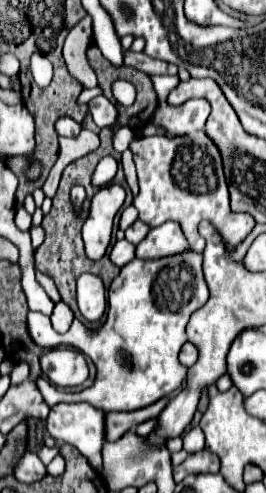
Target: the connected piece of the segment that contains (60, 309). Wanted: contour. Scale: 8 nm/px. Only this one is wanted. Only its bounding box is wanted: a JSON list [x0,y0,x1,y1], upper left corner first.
[50,302,74,332]

